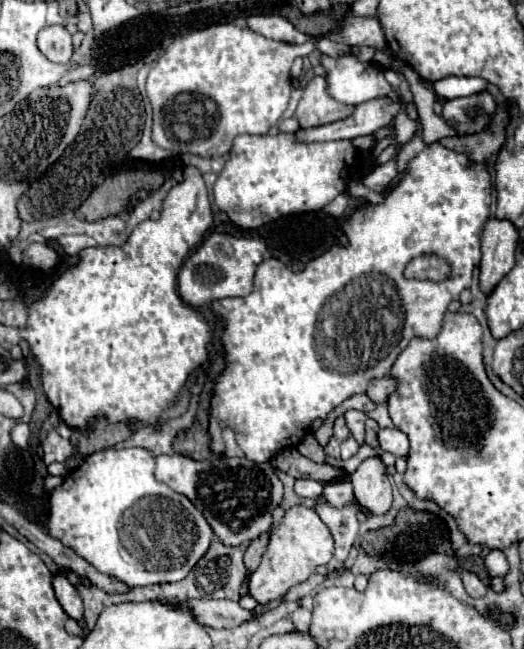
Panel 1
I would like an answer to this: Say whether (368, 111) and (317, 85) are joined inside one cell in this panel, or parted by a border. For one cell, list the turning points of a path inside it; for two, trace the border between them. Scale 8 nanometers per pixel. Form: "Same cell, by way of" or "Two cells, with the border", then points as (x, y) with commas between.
Two cells, with the border (300, 127), (306, 129), (314, 128), (331, 124), (331, 122), (337, 122), (337, 120), (344, 120), (355, 111), (356, 105)

